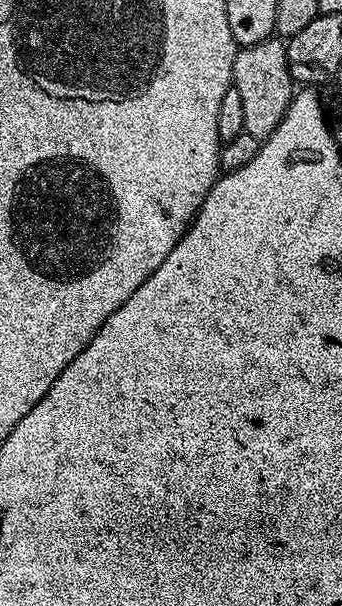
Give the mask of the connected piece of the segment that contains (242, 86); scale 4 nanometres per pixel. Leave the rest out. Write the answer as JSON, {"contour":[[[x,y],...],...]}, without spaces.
{"contour":[[[272,36],[252,46],[236,49],[233,89],[241,92],[241,104],[245,111],[243,133],[257,136],[260,140],[268,138],[277,124],[281,124],[297,93],[296,83],[289,72],[286,45],[278,37]]]}

